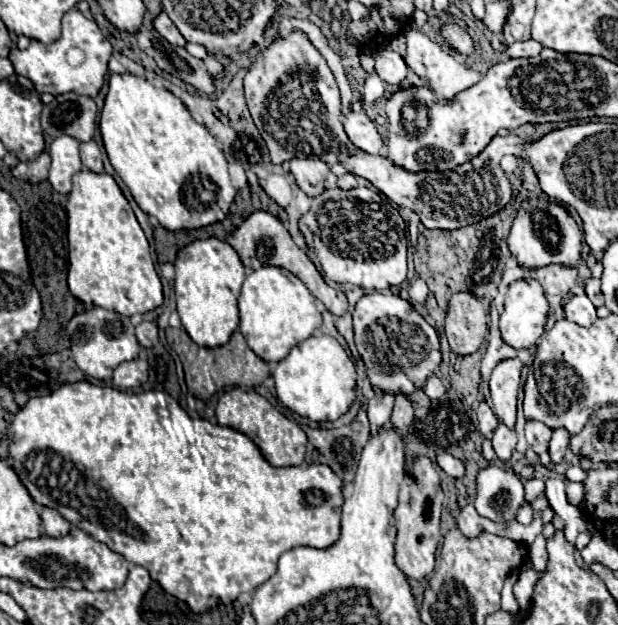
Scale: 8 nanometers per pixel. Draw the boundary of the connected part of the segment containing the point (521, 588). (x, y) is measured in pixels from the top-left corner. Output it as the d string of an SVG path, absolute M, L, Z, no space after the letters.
M522 569L520 571L520 577L514 585L514 595L520 603L520 609L526 609L530 605L530 599L532 599L532 591L534 591L534 585L538 583L538 579L542 579L546 575L546 571L536 571L536 569Z

